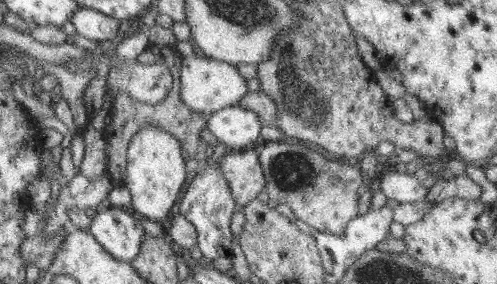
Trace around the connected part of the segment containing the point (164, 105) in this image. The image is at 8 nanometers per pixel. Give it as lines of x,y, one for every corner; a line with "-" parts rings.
148,46
146,51
141,55
145,57
148,63
165,63
166,67
172,73
172,88
166,95
166,99
158,103
138,102
126,92
112,92
112,117
113,121
107,125
105,131
102,131
103,136
109,143
106,150
106,172
115,181
116,185
124,185
126,176
126,155
127,147
132,137
136,135
137,130
144,126
154,124
158,128
162,128
170,132
174,137
178,138
181,143
182,156
184,162
188,163
190,160
202,161
207,157
215,154
217,151
214,147
208,144
202,138
202,131
207,129
207,121
202,118
202,113
195,112
186,107
180,99
180,56
178,57
178,65
176,65
176,55
170,46
160,48
158,46

